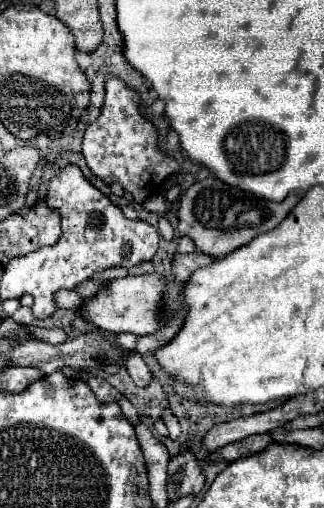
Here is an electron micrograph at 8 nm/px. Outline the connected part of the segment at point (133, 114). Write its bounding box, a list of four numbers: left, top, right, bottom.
[82,76,180,204]

